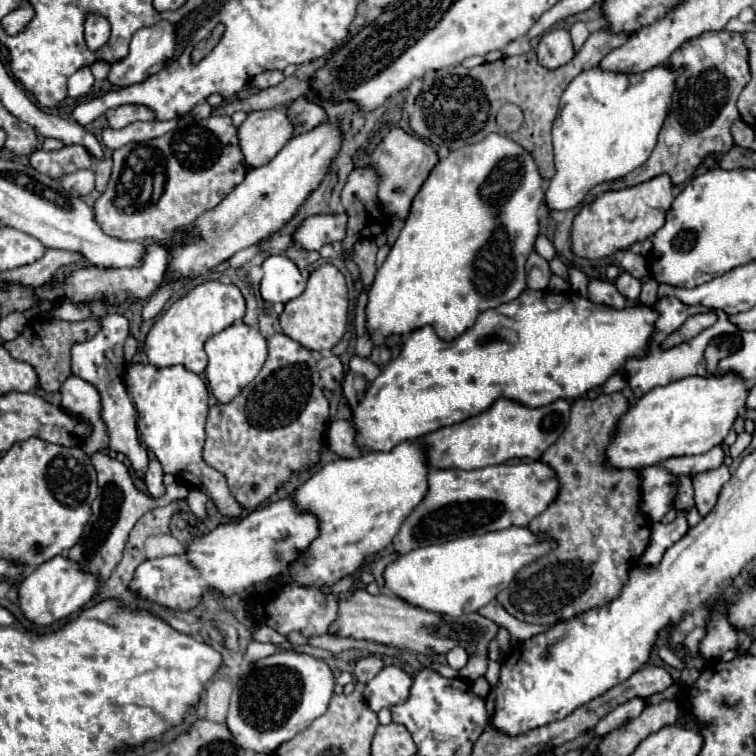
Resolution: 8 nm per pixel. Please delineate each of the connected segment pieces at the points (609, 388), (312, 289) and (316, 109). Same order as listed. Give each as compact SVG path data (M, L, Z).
M614 374L606 384L604 384L604 392L612 394L612 392L620 392L626 386L626 378L622 374Z
M324 264L316 268L306 284L306 290L286 302L284 312L280 314L280 326L286 336L296 340L308 350L332 350L344 336L346 330L346 316L348 316L348 288L342 272L332 264Z
M300 96L292 102L292 106L288 108L288 116L290 116L292 124L304 132L326 120L326 112L322 110L322 106L308 102L304 96Z

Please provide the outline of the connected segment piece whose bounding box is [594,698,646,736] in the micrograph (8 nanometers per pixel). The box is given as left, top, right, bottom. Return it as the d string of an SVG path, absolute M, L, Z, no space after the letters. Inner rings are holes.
M632 698L630 702L614 708L606 718L602 718L602 722L598 722L598 726L594 726L594 734L606 736L608 732L622 728L626 722L638 718L644 708L646 708L646 704L642 698Z

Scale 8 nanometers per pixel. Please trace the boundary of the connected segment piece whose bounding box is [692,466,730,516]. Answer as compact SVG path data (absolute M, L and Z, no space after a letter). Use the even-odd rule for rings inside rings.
M720 466L716 470L710 470L692 478L696 508L702 516L706 516L714 508L718 500L718 492L728 480L730 480L730 470L726 466Z

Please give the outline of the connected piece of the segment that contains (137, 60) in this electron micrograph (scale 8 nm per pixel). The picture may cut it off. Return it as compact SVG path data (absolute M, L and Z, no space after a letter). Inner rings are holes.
M162 20L162 22L154 24L154 26L146 26L146 28L138 30L132 36L128 56L110 66L108 82L114 84L114 86L132 86L132 84L144 82L152 72L164 68L166 66L164 62L170 62L174 52L176 52L176 28L178 28L176 24L172 24L168 20Z

